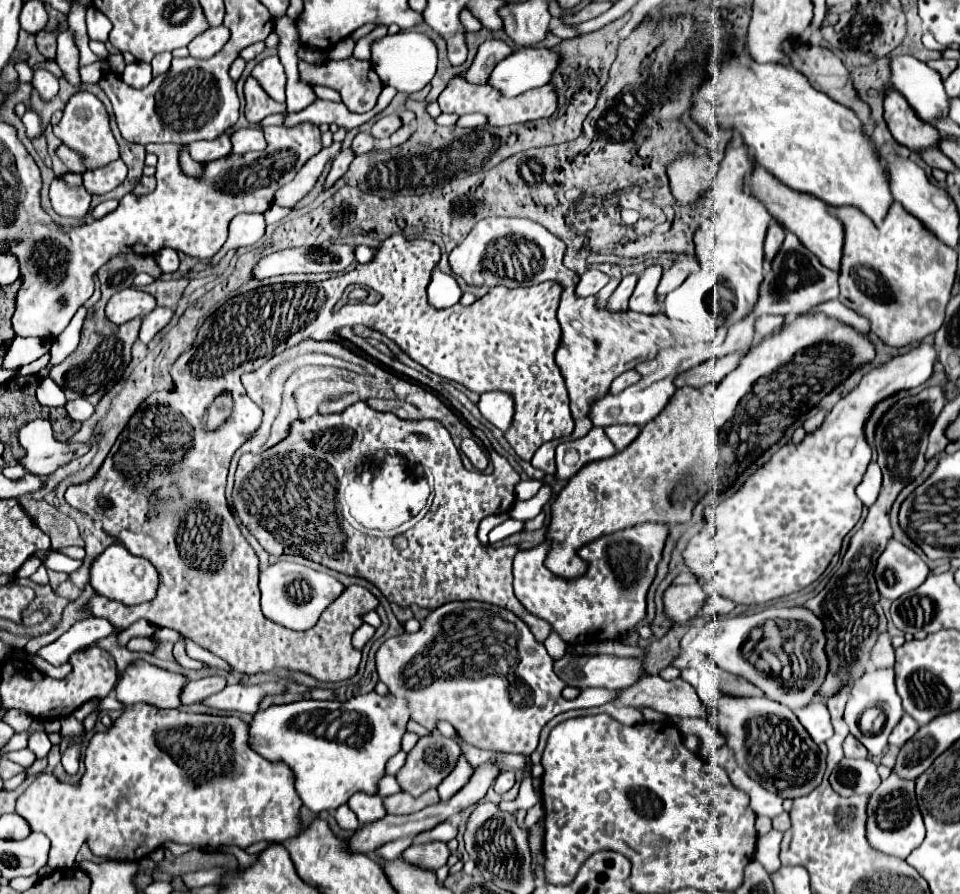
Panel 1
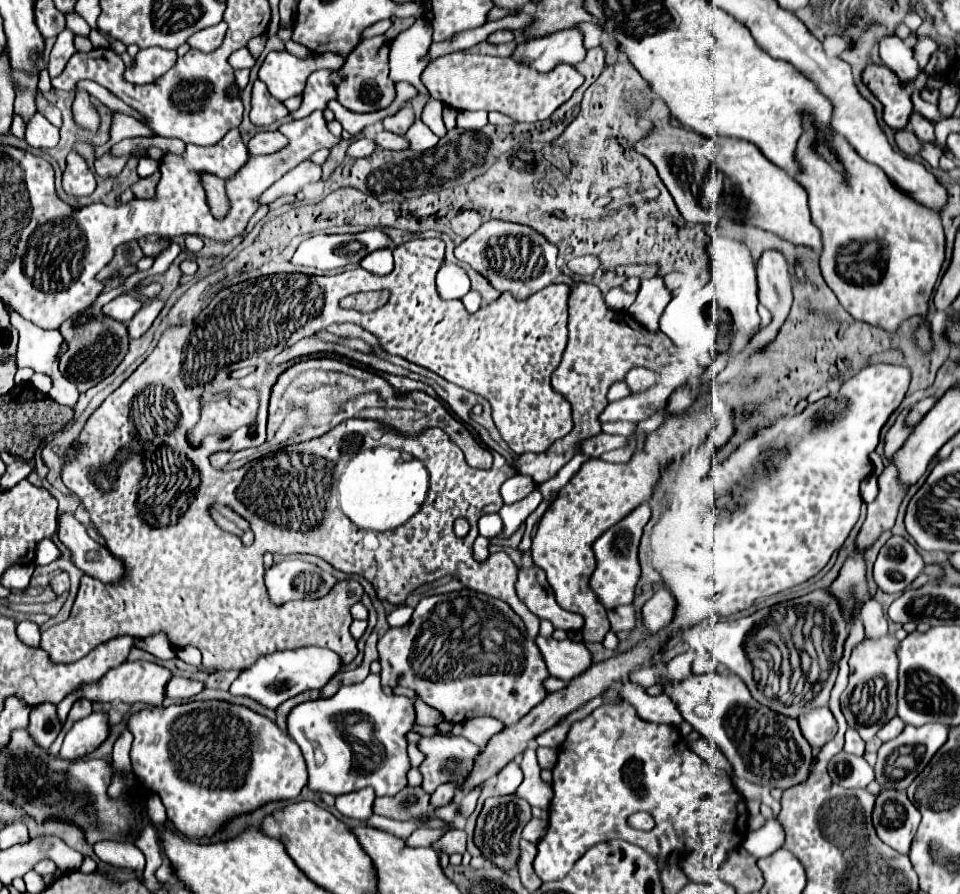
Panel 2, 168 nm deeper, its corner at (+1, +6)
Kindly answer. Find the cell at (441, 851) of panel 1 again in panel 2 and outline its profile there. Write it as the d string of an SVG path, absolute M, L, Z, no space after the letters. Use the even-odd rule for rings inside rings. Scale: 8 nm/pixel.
M446 831L438 841L430 845L436 853L464 853L466 851L466 833L464 831Z

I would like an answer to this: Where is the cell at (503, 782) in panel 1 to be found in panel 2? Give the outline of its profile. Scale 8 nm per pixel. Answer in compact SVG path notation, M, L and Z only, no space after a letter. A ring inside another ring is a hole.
M512 761L496 775L496 795L512 795L520 783L522 783L522 769L516 761Z

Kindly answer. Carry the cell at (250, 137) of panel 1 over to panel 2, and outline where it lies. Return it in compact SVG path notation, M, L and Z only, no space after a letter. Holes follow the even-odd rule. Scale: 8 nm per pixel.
M260 131L248 141L250 155L264 155L274 153L276 149L282 149L288 143L288 139L280 131Z

